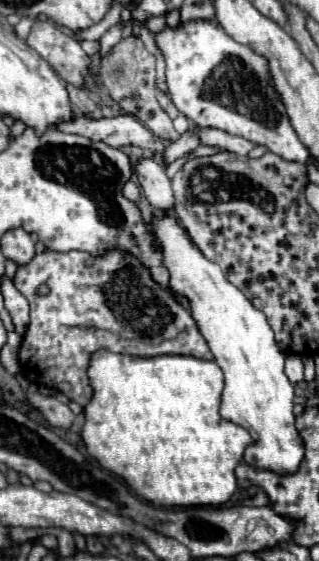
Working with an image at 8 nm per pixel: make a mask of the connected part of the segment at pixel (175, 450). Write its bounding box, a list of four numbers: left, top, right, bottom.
[81,349,253,507]

